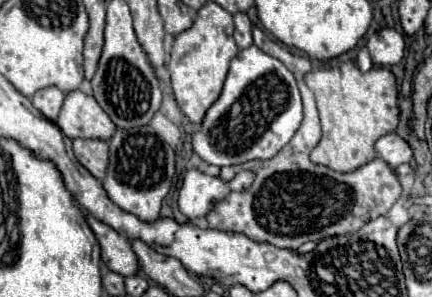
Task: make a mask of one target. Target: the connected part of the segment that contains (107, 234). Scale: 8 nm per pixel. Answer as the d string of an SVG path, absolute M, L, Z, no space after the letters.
M87 215L87 223L93 229L93 233L95 233L95 237L97 237L99 245L101 245L103 263L111 271L115 271L115 273L119 273L123 277L135 275L139 265L137 265L137 257L135 257L135 253L131 249L129 239L125 235L117 233L115 229L111 229L109 225L97 221L93 215Z

